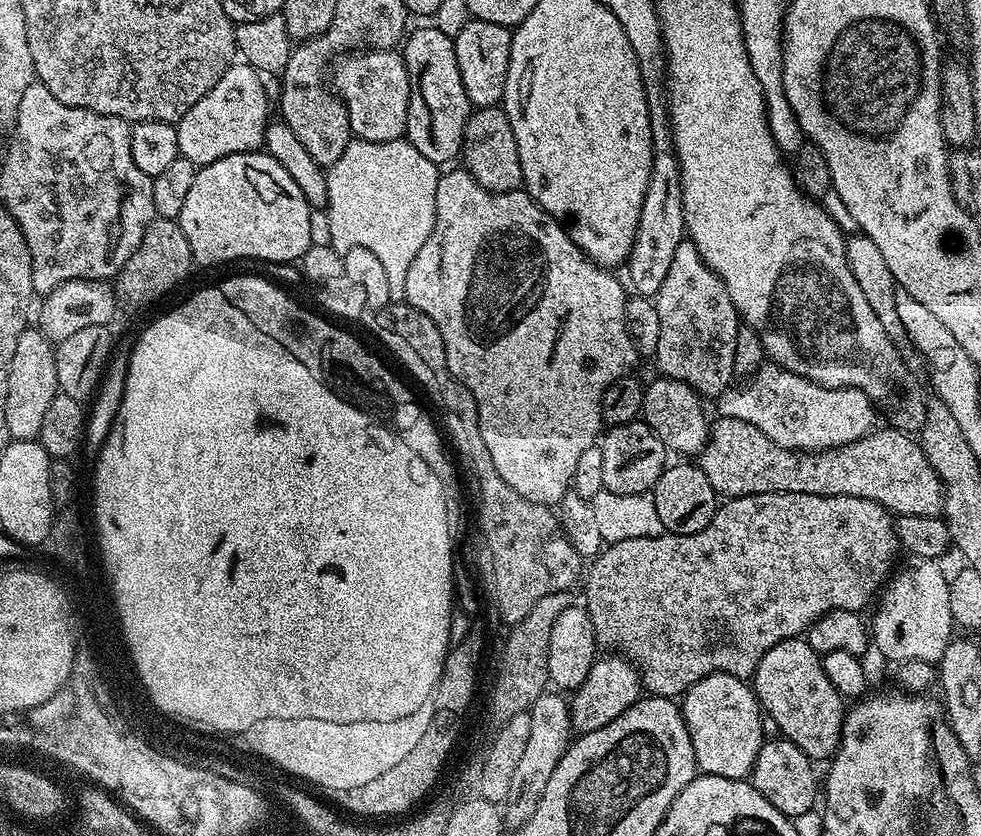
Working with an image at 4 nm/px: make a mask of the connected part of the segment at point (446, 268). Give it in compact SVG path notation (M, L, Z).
M452 166L447 170L441 171L438 190L434 194L434 206L436 207L434 230L430 234L430 238L426 238L422 250L418 250L418 255L415 256L414 262L410 262L410 271L406 274L404 300L410 306L422 310L422 314L426 314L426 318L430 318L430 322L434 322L434 326L438 326L438 334L442 334L442 342L446 346L446 362L448 363L448 368L452 371L452 376L455 380L462 386L466 386L466 390L470 390L470 394L478 406L482 442L486 442L486 450L490 450L490 459L494 461L494 470L498 470L498 474L502 474L502 479L506 482L506 486L511 486L513 490L518 490L518 494L522 494L522 498L530 498L530 502L538 502L539 504L546 504L549 506L559 505L560 500L563 499L571 489L574 469L578 467L578 462L581 460L583 452L590 450L590 446L597 444L602 435L602 421L600 418L602 394L606 394L606 390L615 380L629 375L638 364L638 357L636 358L636 344L632 341L631 334L628 333L628 300L624 297L625 285L622 283L622 280L622 285L620 285L620 280L616 277L617 273L615 271L601 268L600 265L595 264L593 260L589 260L588 255L572 241L567 228L565 228L559 220L553 218L549 212L543 212L541 208L536 205L536 201L523 190L518 192L491 192L482 187L476 179L468 173L467 168L463 166Z

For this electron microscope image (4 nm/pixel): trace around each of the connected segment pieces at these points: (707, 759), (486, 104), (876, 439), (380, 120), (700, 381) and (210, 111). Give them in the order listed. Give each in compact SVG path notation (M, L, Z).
M725 672L710 674L684 693L682 711L690 734L690 742L694 746L696 767L703 775L735 780L751 777L752 767L758 758L758 750L762 750L762 746L766 743L762 734L762 709L751 683Z
M465 19L465 24L454 32L458 70L462 70L462 86L466 86L466 98L473 109L495 108L503 101L506 90L506 70L510 70L510 42L512 28L504 28L494 22Z
M720 416L711 421L708 440L698 453L698 463L706 478L710 478L710 486L714 486L714 490L724 498L771 492L801 492L819 496L866 498L870 502L878 502L897 517L940 516L944 510L944 483L940 481L934 466L930 466L919 439L891 426L883 427L877 427L841 448L827 448L824 452L798 452L794 448L778 446L778 442L770 442L770 438L766 438L758 426L742 422L742 418Z
M391 48L377 52L358 52L337 59L334 72L335 68L334 88L348 111L353 137L366 142L394 142L401 139L406 133L406 114L410 110L410 78L406 74L403 55Z
M684 239L674 250L674 262L670 262L670 270L666 270L666 278L654 297L656 303L656 324L660 329L656 332L656 355L654 361L667 379L689 384L701 397L715 398L728 389L733 383L734 342L738 342L738 330L742 326L734 302L730 302L730 294L726 286L706 266L706 262L698 254L691 240Z
M234 62L214 82L205 96L198 98L186 114L176 121L180 155L190 158L197 166L218 162L230 154L255 152L263 149L264 135L270 123L268 92L264 89L261 73L243 62Z

